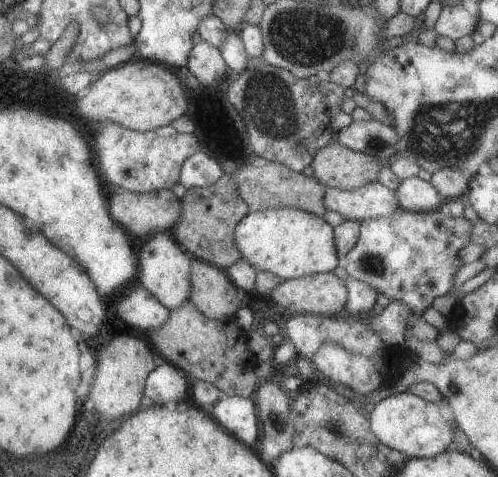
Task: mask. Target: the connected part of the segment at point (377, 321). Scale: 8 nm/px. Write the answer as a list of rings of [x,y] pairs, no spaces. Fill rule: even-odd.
[[[391,301],[379,315],[370,318],[369,325],[387,346],[404,346],[407,321],[412,312],[402,301]]]

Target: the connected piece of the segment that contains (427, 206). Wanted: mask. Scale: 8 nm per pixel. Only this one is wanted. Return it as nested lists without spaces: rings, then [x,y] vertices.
[[[418,176],[404,179],[395,193],[401,208],[408,211],[432,212],[443,209],[446,202],[430,181]]]

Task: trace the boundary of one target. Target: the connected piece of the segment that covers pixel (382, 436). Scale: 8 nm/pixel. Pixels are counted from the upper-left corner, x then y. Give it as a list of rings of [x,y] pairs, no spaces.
[[[406,391],[397,394],[387,393],[384,398],[376,401],[368,417],[372,432],[378,436],[380,442],[391,449],[403,452],[409,458],[433,457],[452,449],[454,433],[440,413],[440,407],[417,395]]]

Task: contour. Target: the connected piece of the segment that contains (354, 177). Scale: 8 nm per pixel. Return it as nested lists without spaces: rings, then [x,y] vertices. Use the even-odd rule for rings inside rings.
[[[331,140],[311,162],[313,177],[325,187],[353,191],[375,183],[382,163],[380,159],[346,148]]]

